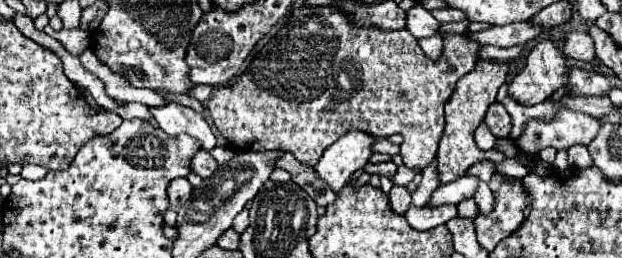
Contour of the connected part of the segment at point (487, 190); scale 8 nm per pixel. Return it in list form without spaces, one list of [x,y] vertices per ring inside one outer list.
[[[479,183],[477,193],[475,193],[475,203],[477,203],[477,207],[479,207],[479,211],[481,211],[481,213],[491,211],[491,207],[495,205],[493,191],[491,191],[491,187],[489,187],[487,183]]]

